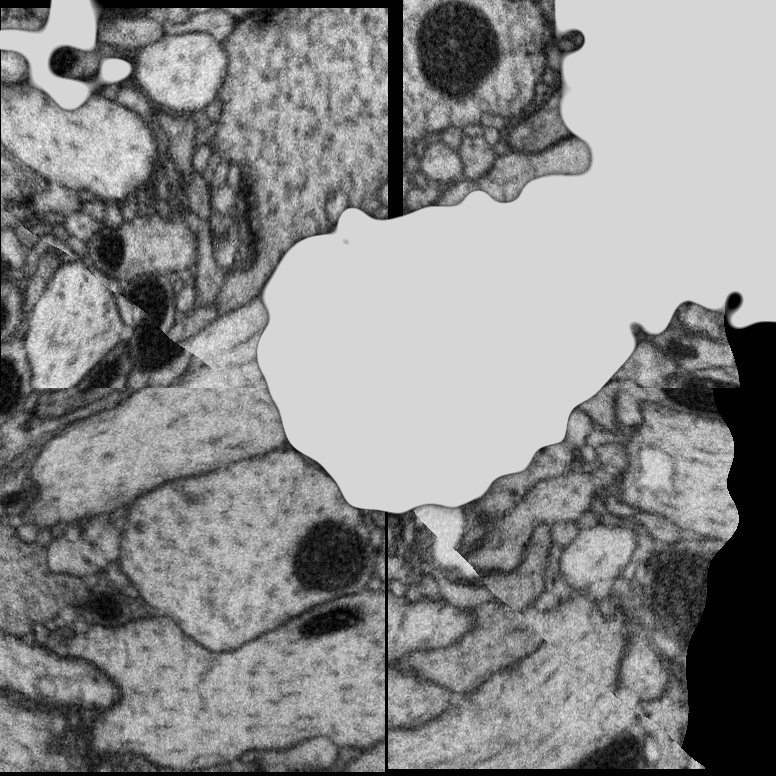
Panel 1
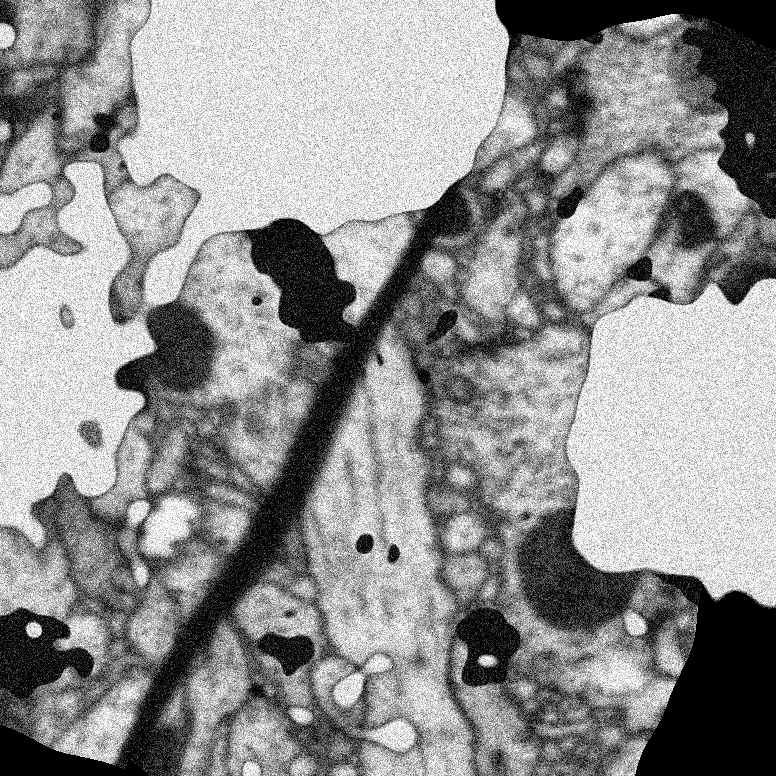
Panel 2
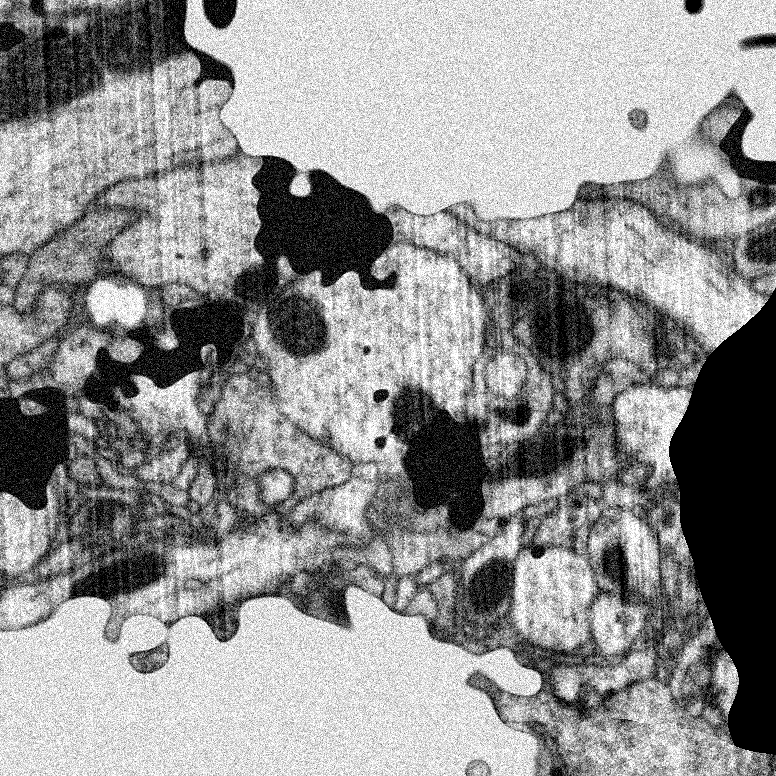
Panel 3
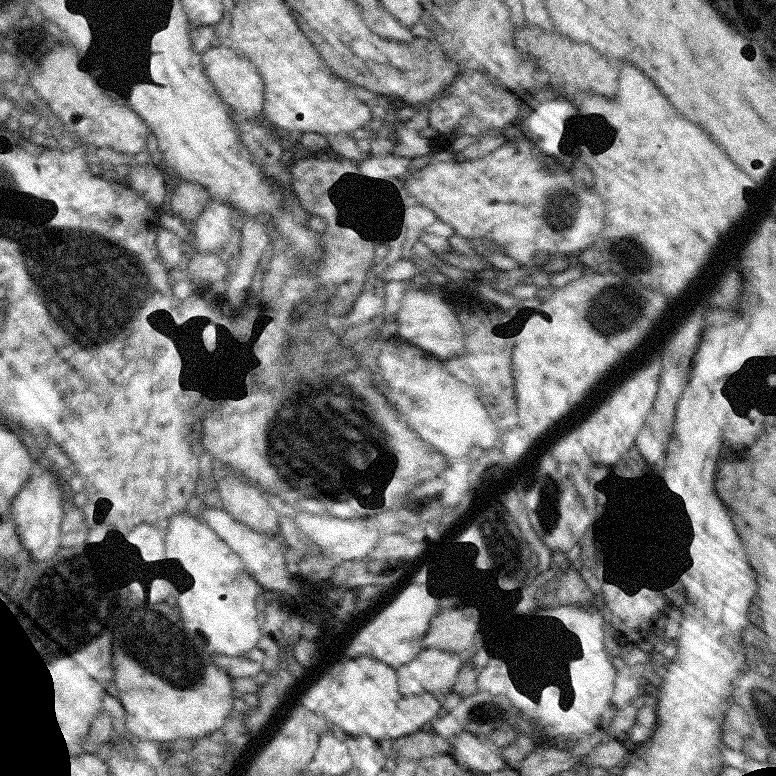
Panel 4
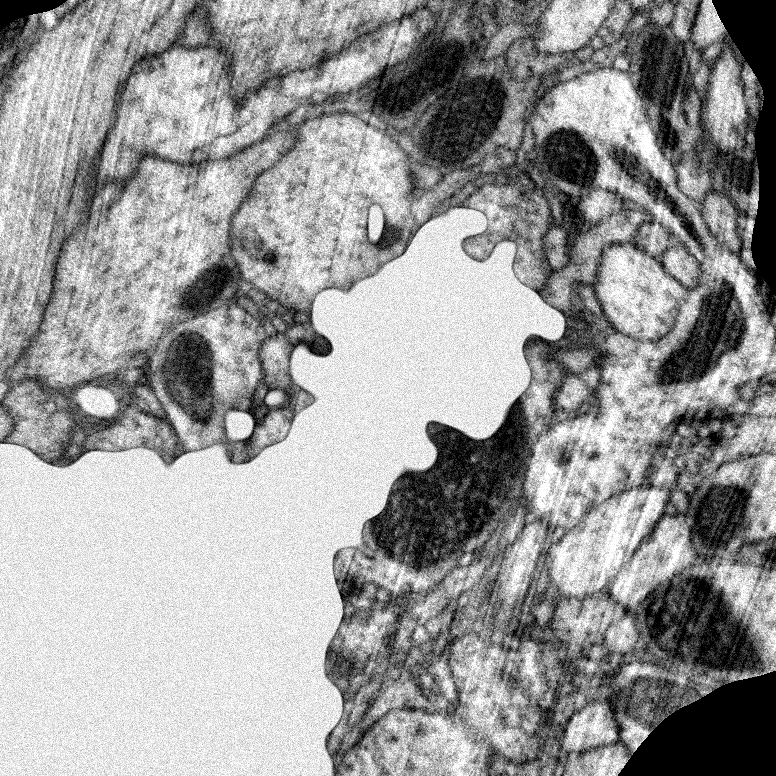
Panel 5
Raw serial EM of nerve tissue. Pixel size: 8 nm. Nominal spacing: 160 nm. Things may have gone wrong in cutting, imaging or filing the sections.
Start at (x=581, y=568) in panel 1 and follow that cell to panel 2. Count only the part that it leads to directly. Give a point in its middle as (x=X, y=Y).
(x=84, y=640)

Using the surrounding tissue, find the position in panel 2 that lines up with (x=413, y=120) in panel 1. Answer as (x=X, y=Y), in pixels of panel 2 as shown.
(x=525, y=494)

